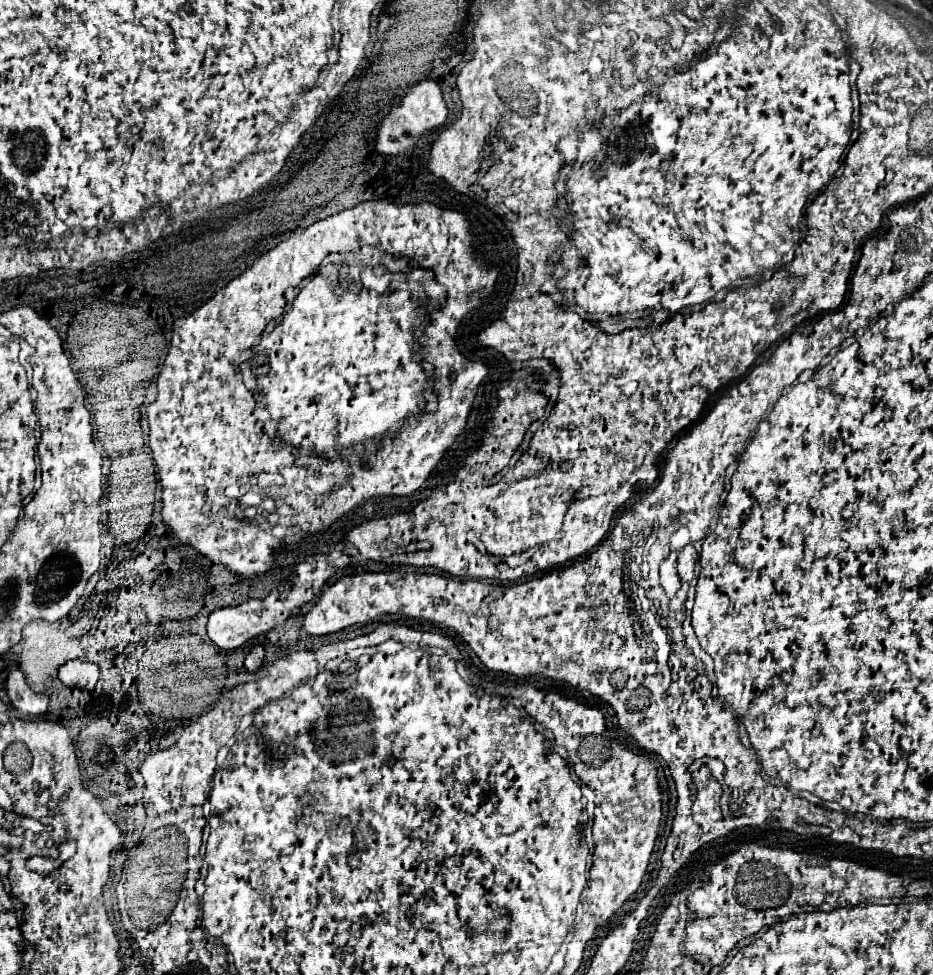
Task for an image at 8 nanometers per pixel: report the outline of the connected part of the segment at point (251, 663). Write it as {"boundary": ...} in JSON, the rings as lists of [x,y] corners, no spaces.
{"boundary":[[[256,644],[246,656],[246,670],[248,672],[258,672],[260,666],[262,666],[262,658],[264,658],[264,648]]]}

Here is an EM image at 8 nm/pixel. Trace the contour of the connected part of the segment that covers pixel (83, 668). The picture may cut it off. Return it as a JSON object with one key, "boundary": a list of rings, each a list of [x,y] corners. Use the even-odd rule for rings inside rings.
{"boundary":[[[70,660],[60,666],[58,678],[68,688],[94,688],[98,682],[98,666],[84,660]]]}

